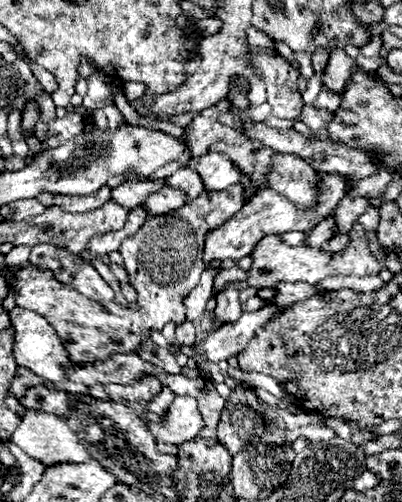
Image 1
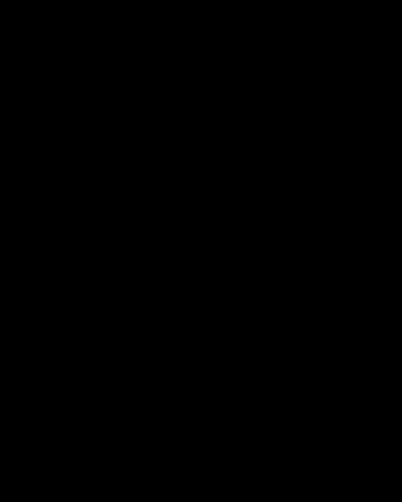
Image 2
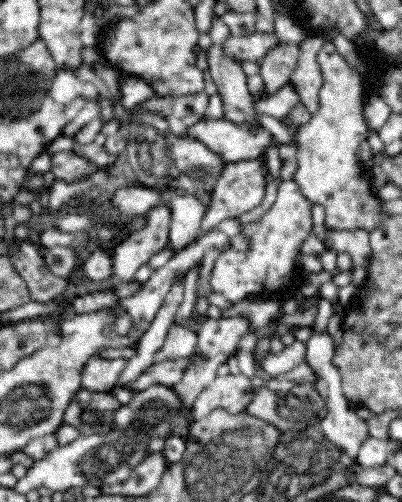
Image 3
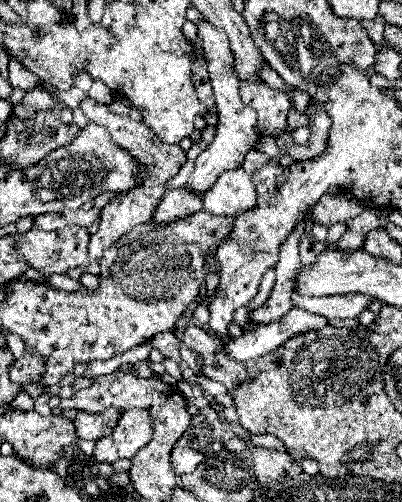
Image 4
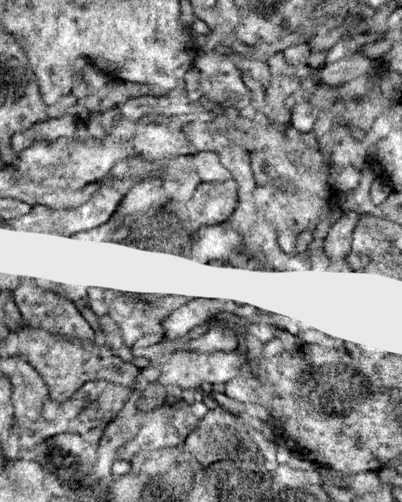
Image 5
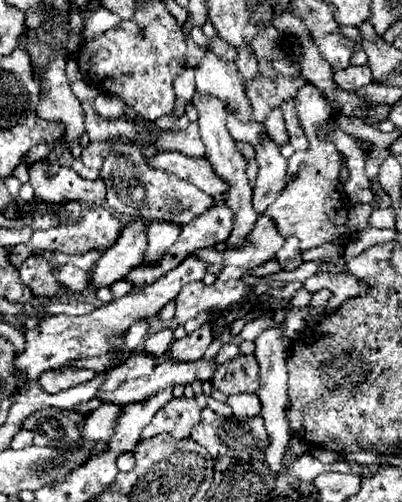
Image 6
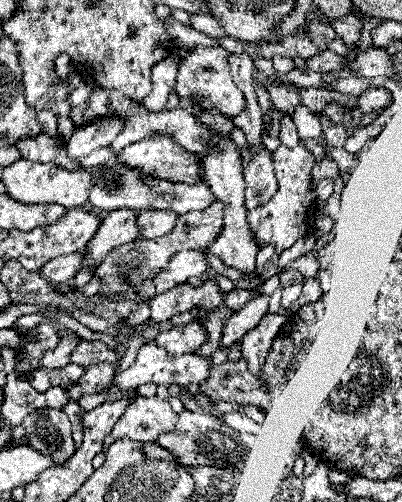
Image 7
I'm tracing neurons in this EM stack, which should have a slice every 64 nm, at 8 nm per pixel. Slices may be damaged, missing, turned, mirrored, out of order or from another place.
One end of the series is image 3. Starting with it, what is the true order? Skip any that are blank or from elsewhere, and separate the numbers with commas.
3, 6, 7, 5, 1, 4

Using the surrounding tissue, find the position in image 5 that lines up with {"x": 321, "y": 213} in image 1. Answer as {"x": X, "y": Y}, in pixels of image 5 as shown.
{"x": 304, "y": 218}

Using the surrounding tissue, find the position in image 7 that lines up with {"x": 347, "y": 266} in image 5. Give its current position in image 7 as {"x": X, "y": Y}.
{"x": 317, "y": 288}

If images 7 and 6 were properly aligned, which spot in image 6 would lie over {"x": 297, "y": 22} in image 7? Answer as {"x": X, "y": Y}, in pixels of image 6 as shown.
{"x": 309, "y": 31}

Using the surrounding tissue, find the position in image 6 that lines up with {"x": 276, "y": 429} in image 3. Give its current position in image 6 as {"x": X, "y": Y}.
{"x": 221, "y": 455}

